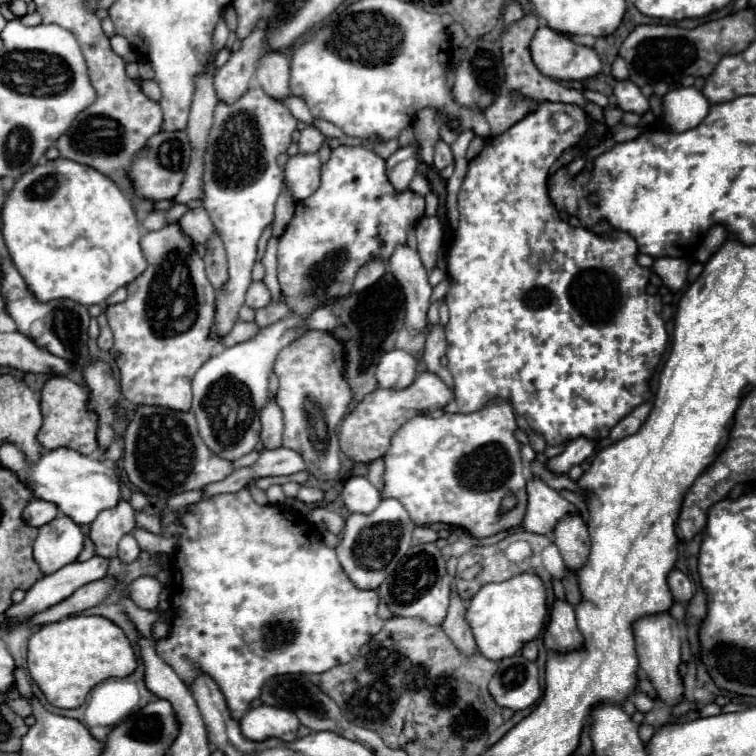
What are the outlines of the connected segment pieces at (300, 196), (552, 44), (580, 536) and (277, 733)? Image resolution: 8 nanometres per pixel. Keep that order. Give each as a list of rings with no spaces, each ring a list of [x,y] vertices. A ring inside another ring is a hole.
[[[294,154],[282,166],[284,186],[290,190],[294,200],[306,200],[320,186],[320,168],[322,162],[316,154]]]
[[[540,26],[536,30],[536,34],[530,42],[530,54],[532,54],[532,60],[538,66],[538,70],[544,76],[550,76],[554,80],[584,80],[584,78],[596,76],[600,72],[600,58],[592,48],[576,44],[568,36],[556,32],[548,26]]]
[[[566,514],[554,528],[554,544],[570,570],[578,570],[586,562],[590,552],[588,540],[588,528],[580,514]]]
[[[256,706],[250,708],[240,718],[242,734],[248,740],[266,740],[266,738],[280,738],[284,742],[292,742],[298,734],[298,718],[294,712],[284,708],[270,708],[270,706]]]

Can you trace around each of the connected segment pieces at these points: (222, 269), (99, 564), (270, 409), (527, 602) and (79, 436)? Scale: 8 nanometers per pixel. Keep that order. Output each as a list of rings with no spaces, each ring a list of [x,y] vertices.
[[[216,234],[214,240],[210,240],[210,244],[206,244],[206,248],[208,248],[208,252],[204,256],[204,262],[206,262],[208,280],[212,282],[214,290],[222,290],[228,280],[228,268],[226,268],[226,254],[224,254],[220,236]]]
[[[92,556],[86,562],[72,562],[38,580],[38,584],[26,592],[26,600],[22,604],[12,604],[6,612],[10,612],[10,616],[30,616],[30,612],[42,612],[72,596],[84,584],[104,578],[106,572],[108,558],[102,556]]]
[[[270,398],[262,412],[260,412],[260,422],[262,422],[262,432],[260,440],[264,442],[266,448],[278,448],[282,444],[282,410],[276,402],[276,398]]]
[[[518,574],[506,582],[482,586],[468,604],[466,622],[472,628],[478,652],[488,660],[498,662],[518,654],[526,642],[534,640],[544,626],[546,614],[546,588],[542,580],[536,574]]]
[[[66,376],[50,378],[42,388],[42,416],[44,424],[38,432],[38,442],[44,450],[70,448],[80,454],[92,454],[98,450],[98,414],[88,408],[88,392]]]

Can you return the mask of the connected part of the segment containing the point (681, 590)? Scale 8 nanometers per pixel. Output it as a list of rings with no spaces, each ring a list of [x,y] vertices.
[[[672,570],[670,572],[668,584],[670,584],[670,592],[672,592],[674,600],[680,602],[680,604],[688,604],[694,598],[694,594],[696,594],[696,588],[690,582],[690,578],[684,572],[680,572],[680,570]]]

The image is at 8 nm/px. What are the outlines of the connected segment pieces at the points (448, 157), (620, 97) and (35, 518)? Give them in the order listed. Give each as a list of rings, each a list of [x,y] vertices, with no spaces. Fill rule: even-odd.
[[[438,140],[436,146],[434,146],[434,166],[436,168],[446,168],[452,162],[454,162],[454,156],[452,156],[450,146],[444,140]]]
[[[622,80],[622,82],[616,84],[614,102],[622,112],[634,112],[634,114],[640,114],[640,116],[650,108],[648,98],[644,98],[640,88],[630,80]]]
[[[34,498],[28,506],[26,506],[26,512],[24,512],[24,520],[32,526],[44,526],[48,522],[52,522],[56,516],[60,514],[58,506],[52,504],[52,502],[46,502],[46,500],[38,500]]]

